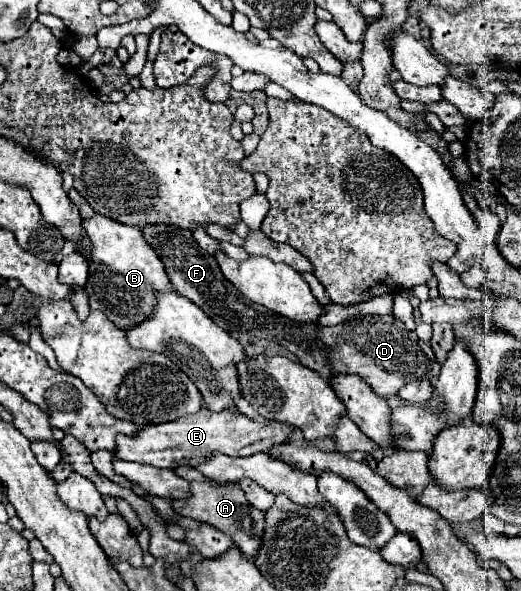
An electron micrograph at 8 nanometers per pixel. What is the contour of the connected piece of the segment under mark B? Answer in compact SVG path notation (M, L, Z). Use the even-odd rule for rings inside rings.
M94 215L92 219L84 219L82 227L86 229L86 233L92 239L92 255L90 255L90 275L88 275L88 283L86 283L86 293L90 297L90 309L100 309L104 311L104 315L118 327L118 329L132 329L136 325L140 325L142 321L146 321L156 307L156 293L158 291L174 291L170 277L160 261L160 257L156 255L156 251L146 243L142 231L138 227L128 227L122 225L114 219L108 219L104 215Z

